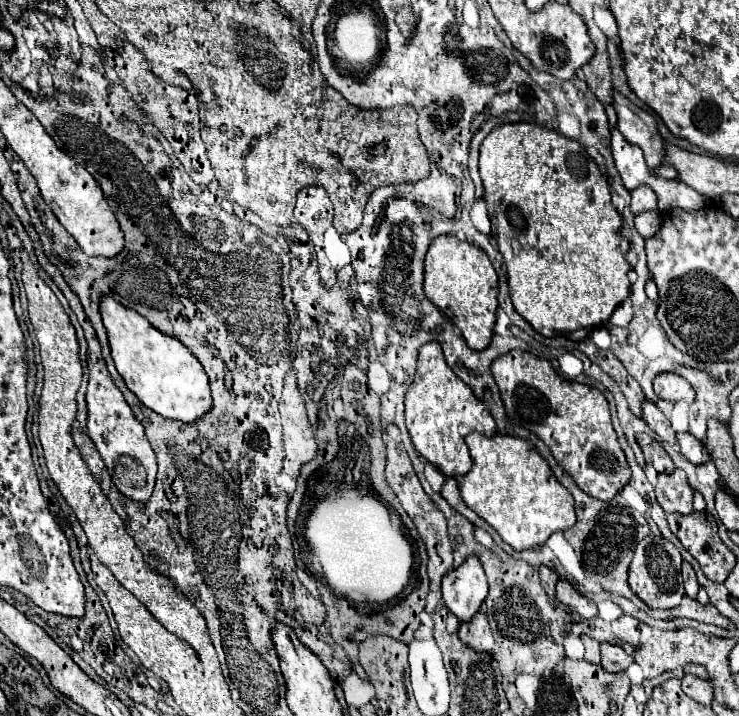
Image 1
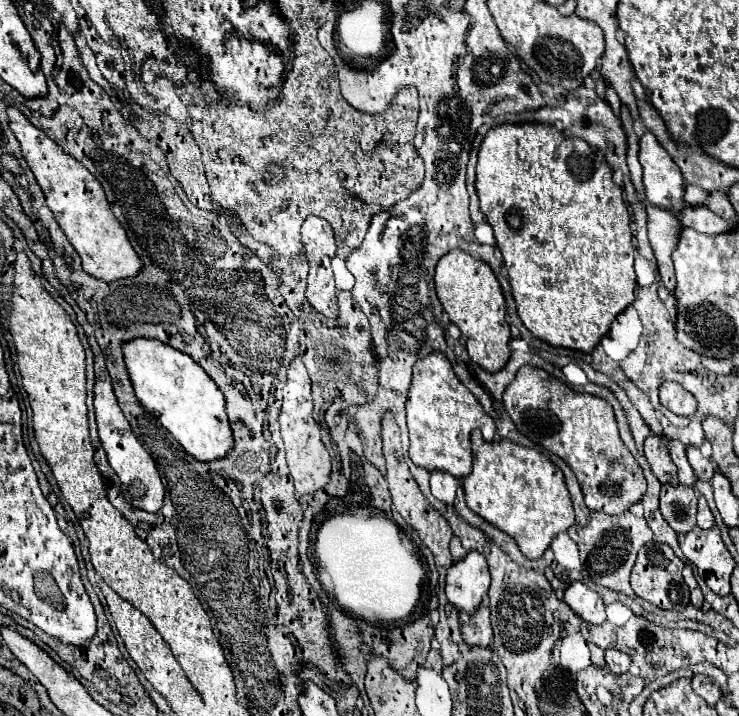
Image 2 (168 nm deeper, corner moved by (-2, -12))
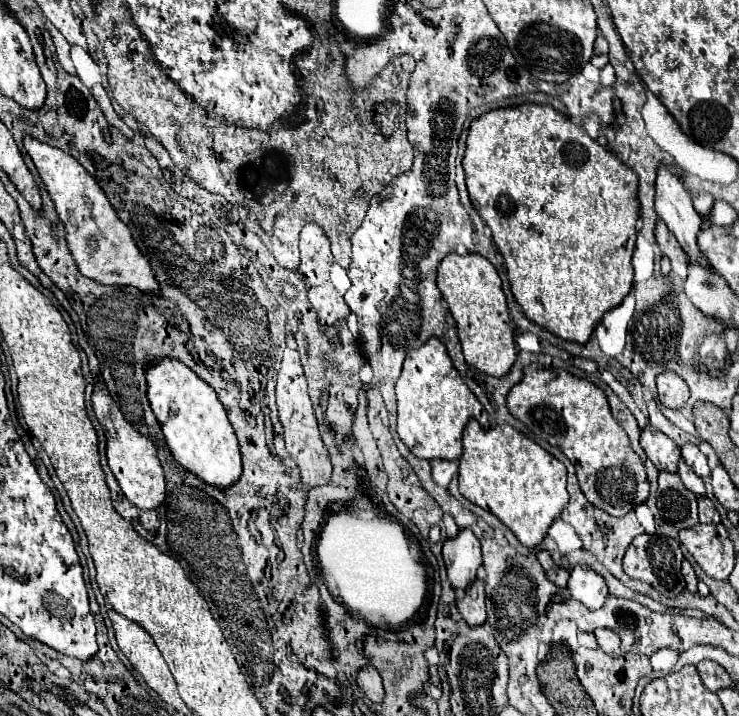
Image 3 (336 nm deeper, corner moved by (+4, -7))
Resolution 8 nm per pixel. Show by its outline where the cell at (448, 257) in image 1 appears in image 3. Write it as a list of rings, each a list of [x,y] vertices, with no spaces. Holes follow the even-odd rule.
[[[450,253],[442,259],[438,267],[436,285],[456,321],[466,363],[492,377],[506,375],[510,365],[516,361],[516,345],[510,313],[500,287],[502,283],[494,265],[476,253]]]

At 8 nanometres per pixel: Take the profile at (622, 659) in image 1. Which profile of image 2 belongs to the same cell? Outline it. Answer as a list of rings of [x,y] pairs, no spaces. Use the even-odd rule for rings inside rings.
[[[608,648],[606,650],[606,666],[612,674],[624,674],[630,666],[630,656],[616,648]]]

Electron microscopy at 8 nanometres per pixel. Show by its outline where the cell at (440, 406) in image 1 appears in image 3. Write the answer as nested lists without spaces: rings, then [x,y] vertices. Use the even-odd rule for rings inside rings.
[[[438,339],[426,341],[420,349],[414,349],[406,355],[402,375],[396,381],[396,397],[398,397],[398,435],[404,445],[418,457],[418,459],[448,459],[458,461],[462,455],[462,431],[470,419],[480,421],[482,429],[488,429],[488,413],[478,403],[474,393],[466,387],[458,371],[454,369],[446,347]]]

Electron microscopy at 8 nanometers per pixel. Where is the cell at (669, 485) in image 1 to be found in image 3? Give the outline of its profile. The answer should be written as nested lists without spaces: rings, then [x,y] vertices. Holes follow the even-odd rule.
[[[660,473],[656,499],[662,519],[676,529],[694,527],[698,523],[696,495],[692,491],[686,491],[684,483],[678,479],[676,473]]]

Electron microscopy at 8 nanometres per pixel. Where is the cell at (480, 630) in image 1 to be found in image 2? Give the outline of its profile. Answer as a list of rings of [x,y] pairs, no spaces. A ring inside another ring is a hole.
[[[482,604],[480,610],[476,610],[470,620],[464,620],[462,624],[462,638],[466,644],[476,646],[490,646],[492,644],[492,624],[490,624],[490,610],[486,604]]]

